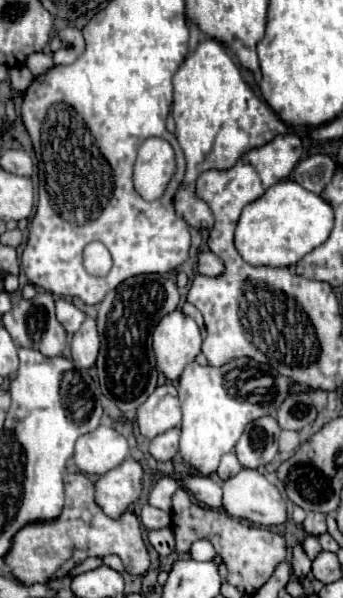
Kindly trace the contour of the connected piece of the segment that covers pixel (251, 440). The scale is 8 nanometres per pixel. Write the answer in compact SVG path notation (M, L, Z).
M263 416L249 422L239 438L235 452L245 468L259 468L273 460L277 454L277 436L281 428L273 416Z

